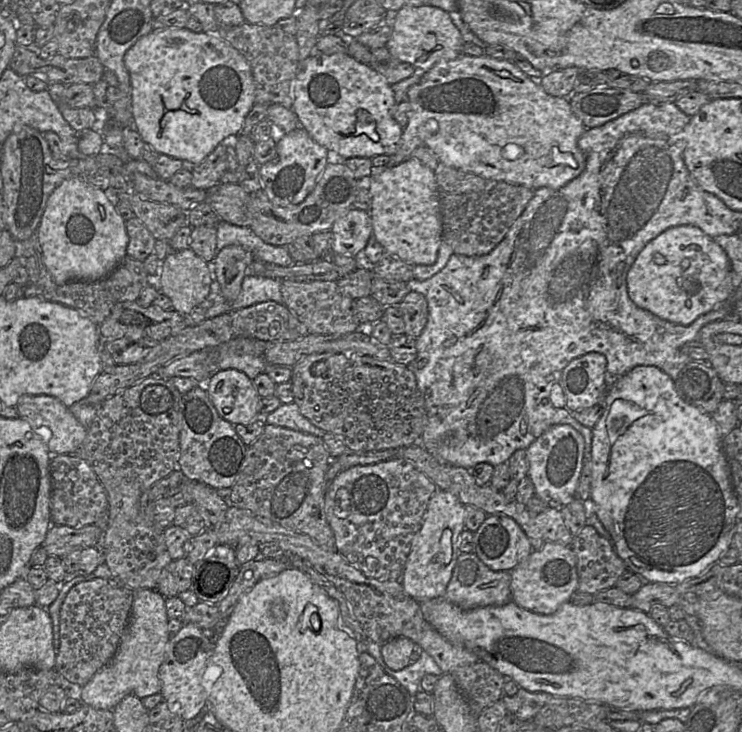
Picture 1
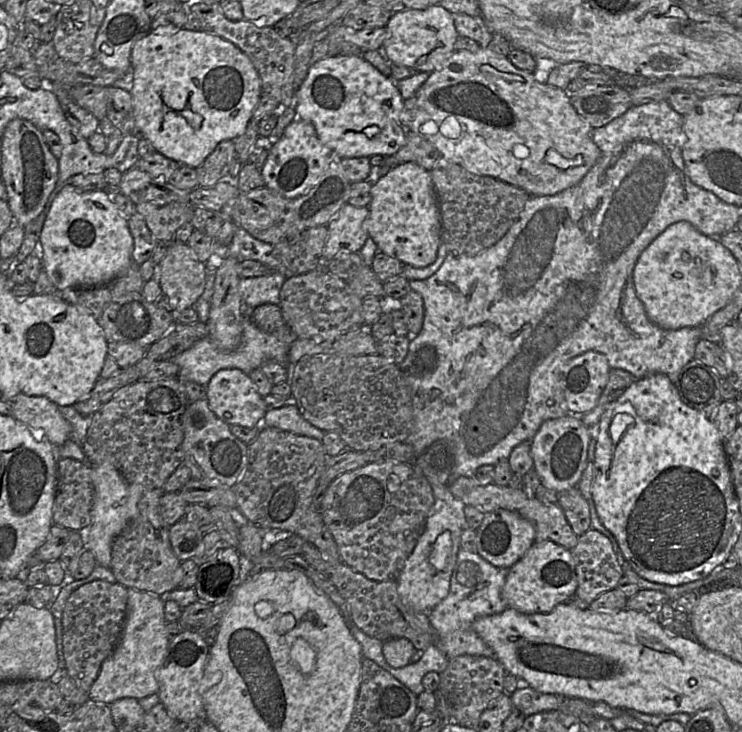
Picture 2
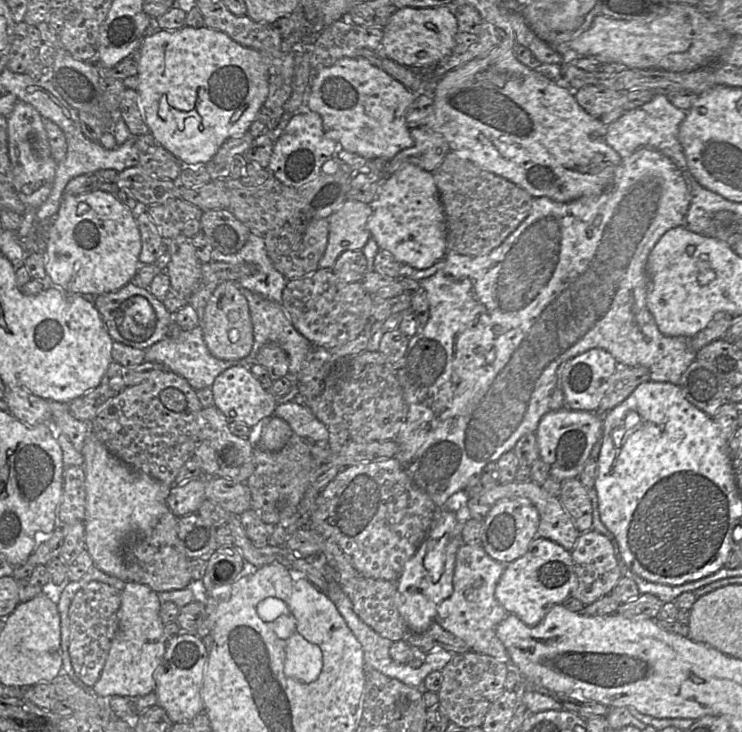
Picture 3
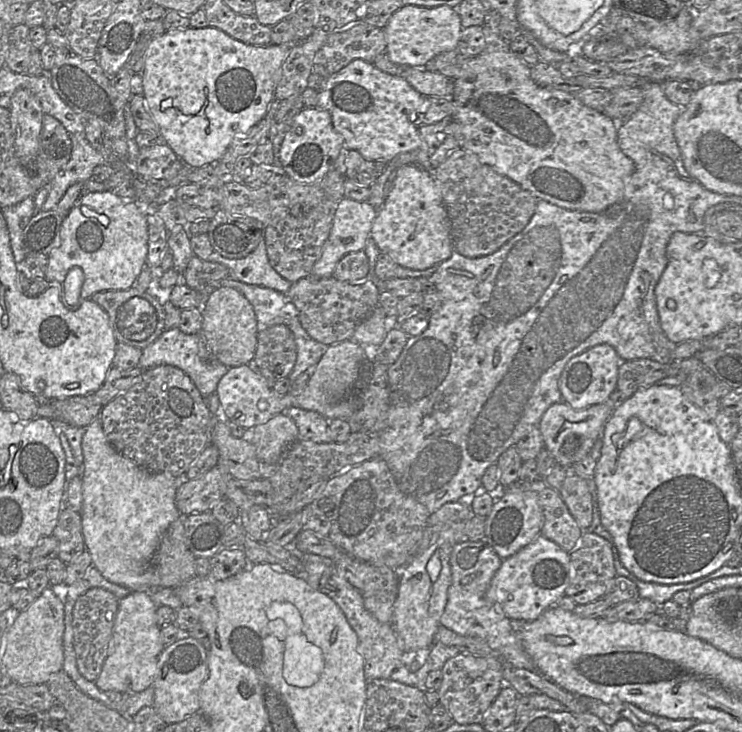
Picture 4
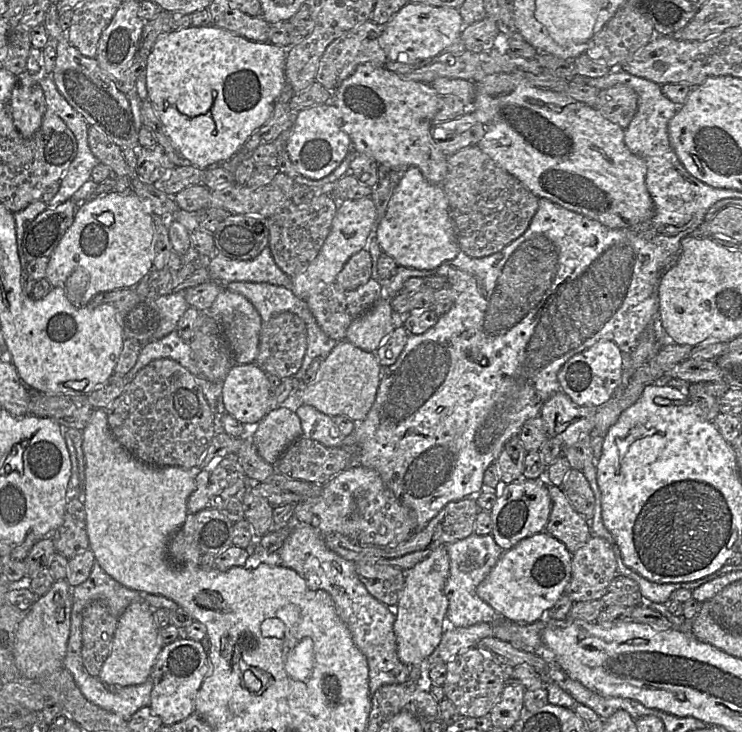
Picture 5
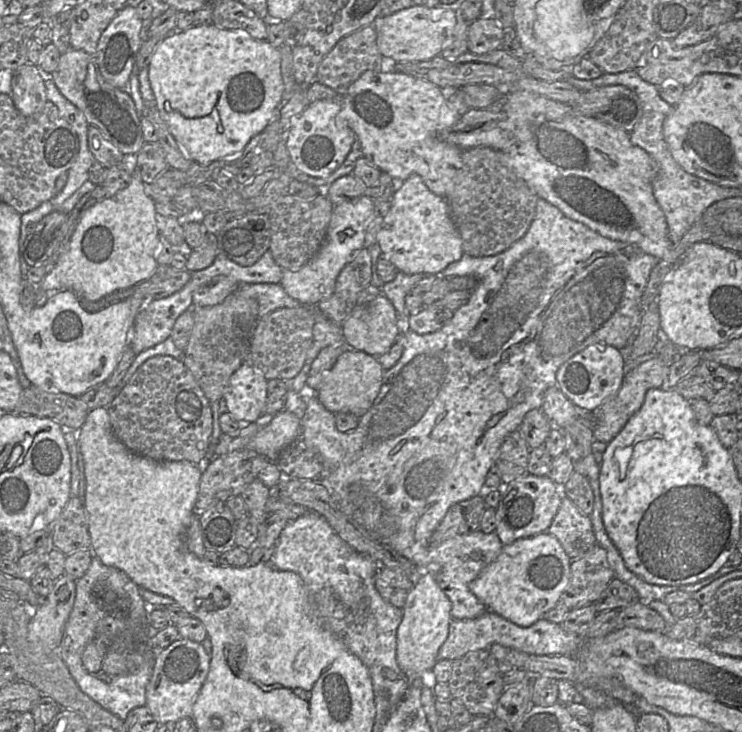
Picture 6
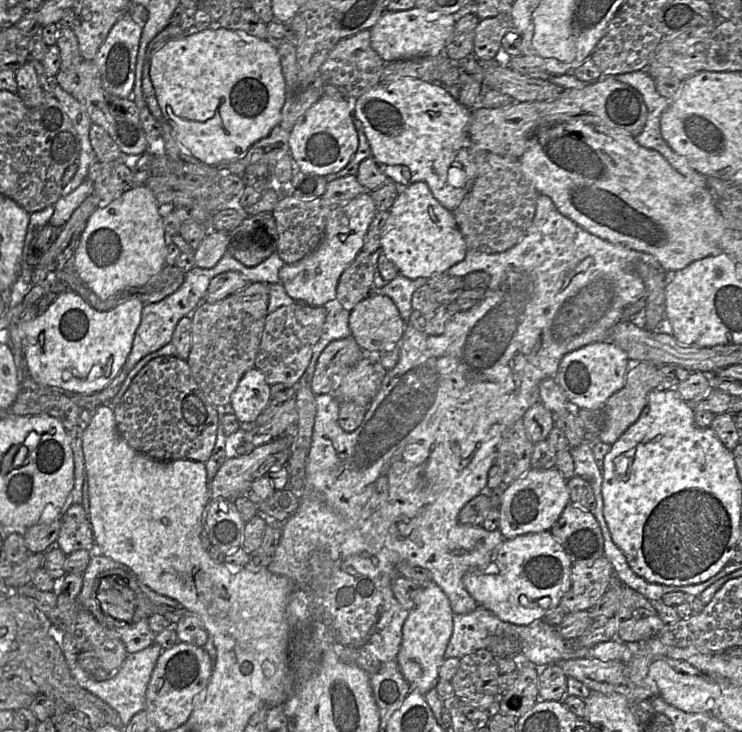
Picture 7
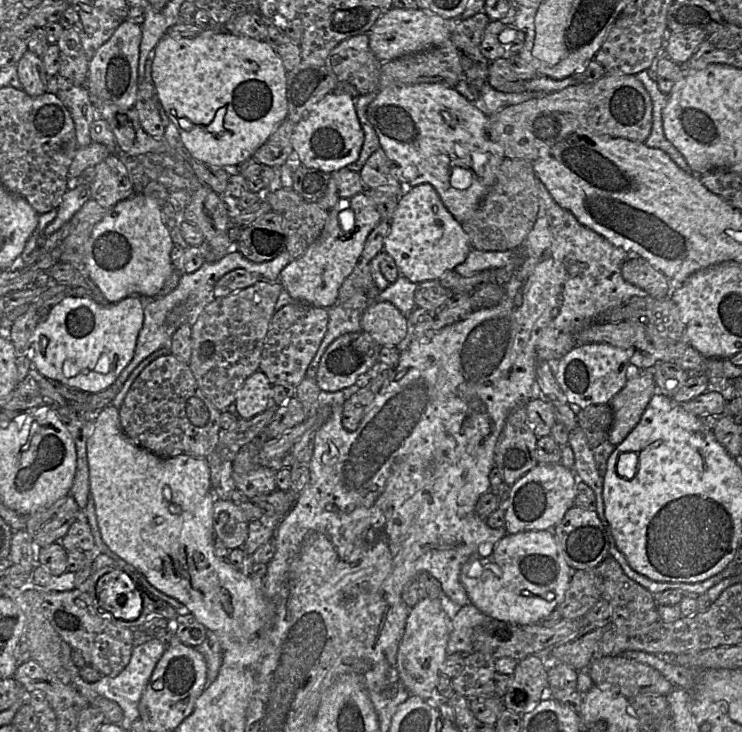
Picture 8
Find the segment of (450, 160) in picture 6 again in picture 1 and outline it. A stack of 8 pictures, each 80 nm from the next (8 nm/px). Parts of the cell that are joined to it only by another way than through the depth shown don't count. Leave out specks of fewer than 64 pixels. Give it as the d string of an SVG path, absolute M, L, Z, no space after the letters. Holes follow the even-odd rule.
M314 53L299 66L294 79L292 110L299 119L300 125L316 143L344 159L351 157L371 159L377 155L392 156L397 152L403 128L392 116L392 108L395 104L392 87L386 78L347 53L331 55Z

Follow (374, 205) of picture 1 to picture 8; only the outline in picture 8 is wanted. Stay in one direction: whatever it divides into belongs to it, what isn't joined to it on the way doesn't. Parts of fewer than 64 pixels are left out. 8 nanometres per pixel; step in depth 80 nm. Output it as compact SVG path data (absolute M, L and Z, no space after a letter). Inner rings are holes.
M428 183L405 189L389 224L390 232L384 241L383 251L394 259L400 275L416 284L439 280L445 272L453 271L462 264L472 250L462 224L448 211L436 189Z

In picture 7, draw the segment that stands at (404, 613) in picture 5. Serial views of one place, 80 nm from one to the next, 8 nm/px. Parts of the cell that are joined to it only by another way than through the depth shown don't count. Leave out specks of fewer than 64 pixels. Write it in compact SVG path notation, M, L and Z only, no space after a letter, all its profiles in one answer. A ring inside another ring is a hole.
M434 582L422 587L415 606L409 611L402 627L402 640L397 655L398 666L411 688L422 695L435 687L439 668L453 631L453 611L445 593Z

